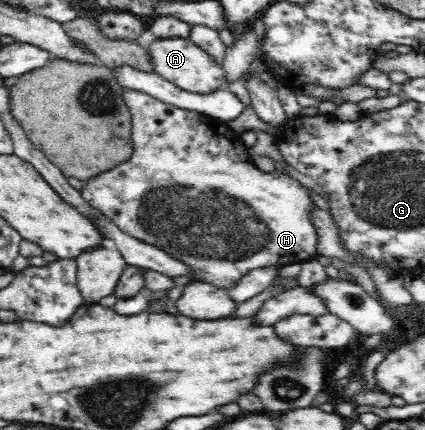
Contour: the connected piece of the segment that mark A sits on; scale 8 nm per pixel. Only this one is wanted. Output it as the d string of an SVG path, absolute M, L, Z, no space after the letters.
M155 38L147 46L147 55L154 73L185 92L207 94L227 87L222 65L211 60L209 54L199 49L189 38Z

